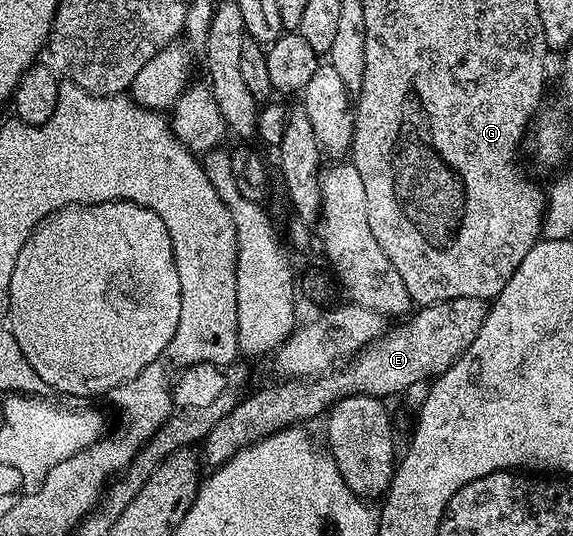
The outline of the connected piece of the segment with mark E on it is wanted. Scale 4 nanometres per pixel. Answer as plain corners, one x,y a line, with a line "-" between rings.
452,298
427,304
417,311
402,322
407,324
387,331
324,376
310,381
290,378
285,382
278,382
282,384
275,388
262,388
259,392
252,393
247,400
246,397
239,399
238,405
224,414
224,418
220,418
220,422
216,422
216,426
212,426
207,434
204,441
205,463
207,460
211,469
220,468
240,449
265,436
306,422
302,420
310,420
318,415
321,417
336,402
349,396
387,398
386,396
394,396
397,392
405,393
414,384
433,381
447,372
464,354
464,350
468,350
468,346
472,346
476,334
480,334
480,326
484,326
488,304
480,298

